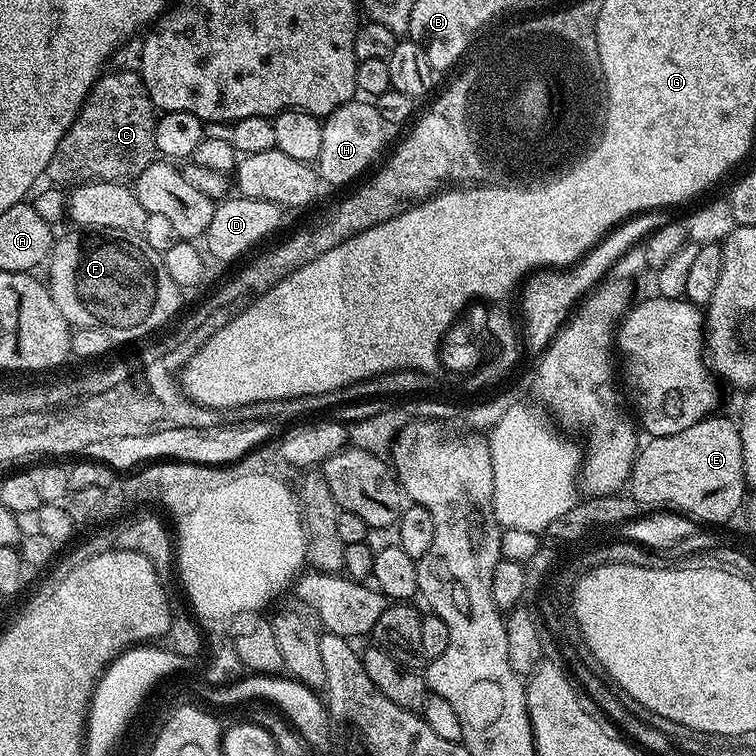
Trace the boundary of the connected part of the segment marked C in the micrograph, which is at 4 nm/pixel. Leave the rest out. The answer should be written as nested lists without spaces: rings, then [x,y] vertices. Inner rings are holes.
[[[105,71],[100,79],[92,85],[92,92],[80,108],[80,113],[74,118],[70,130],[58,142],[58,150],[54,150],[54,158],[50,158],[47,179],[53,185],[79,186],[96,183],[125,184],[134,182],[157,159],[154,130],[158,119],[157,109],[152,106],[152,99],[148,97],[146,86],[142,82],[139,71],[111,72]]]

